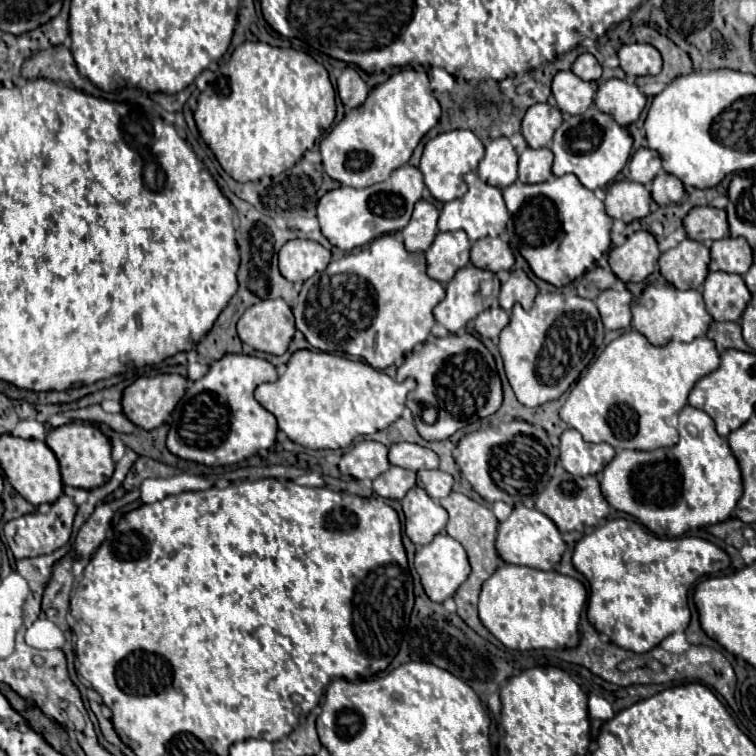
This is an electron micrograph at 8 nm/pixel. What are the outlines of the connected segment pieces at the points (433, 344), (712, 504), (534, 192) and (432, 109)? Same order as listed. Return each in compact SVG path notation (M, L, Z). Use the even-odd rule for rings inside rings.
M451 333L445 339L431 337L397 369L397 381L405 381L407 377L417 381L417 387L407 397L407 407L411 409L417 431L425 441L449 439L461 427L493 415L503 405L503 389L495 369L495 359L489 349L469 333ZM425 405L435 407L437 411L437 421L433 425L427 425L421 419L421 409Z
M685 405L679 411L679 443L667 449L655 451L617 451L615 459L599 475L603 497L617 511L629 513L639 519L649 531L659 537L679 537L689 529L715 525L729 519L735 511L735 505L743 493L741 473L737 459L733 457L725 437L719 437L715 431L713 419L691 405Z
M553 175L549 181L537 185L515 181L503 189L503 197L509 209L509 243L519 249L539 279L555 287L565 287L593 269L610 250L613 219L605 213L606 187L589 191L575 175Z
M403 69L377 85L365 103L343 117L319 143L325 173L347 187L369 187L387 181L391 173L405 165L423 135L439 121L441 107L429 87L427 73Z

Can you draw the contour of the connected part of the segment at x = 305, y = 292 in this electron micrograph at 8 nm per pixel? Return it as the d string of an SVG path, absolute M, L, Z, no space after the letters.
M383 235L365 247L331 261L323 273L317 273L303 283L293 309L297 329L305 335L309 345L319 351L361 357L371 367L385 369L393 365L399 355L407 355L415 345L423 343L435 325L433 307L443 299L445 289L425 273L425 267L425 253L409 253L399 235Z

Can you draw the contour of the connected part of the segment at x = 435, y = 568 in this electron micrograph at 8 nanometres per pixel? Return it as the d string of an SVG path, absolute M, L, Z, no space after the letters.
M439 533L429 545L421 547L415 555L415 569L421 575L423 589L431 601L443 603L447 597L453 597L455 591L461 587L461 583L467 581L471 567L467 561L467 553L459 541L449 537L447 533Z

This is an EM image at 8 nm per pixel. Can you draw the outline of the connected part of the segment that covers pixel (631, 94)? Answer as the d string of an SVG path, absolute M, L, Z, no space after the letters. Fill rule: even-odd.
M609 79L599 85L595 105L599 111L609 113L621 127L635 123L647 103L647 97L637 89L635 83L623 79Z

